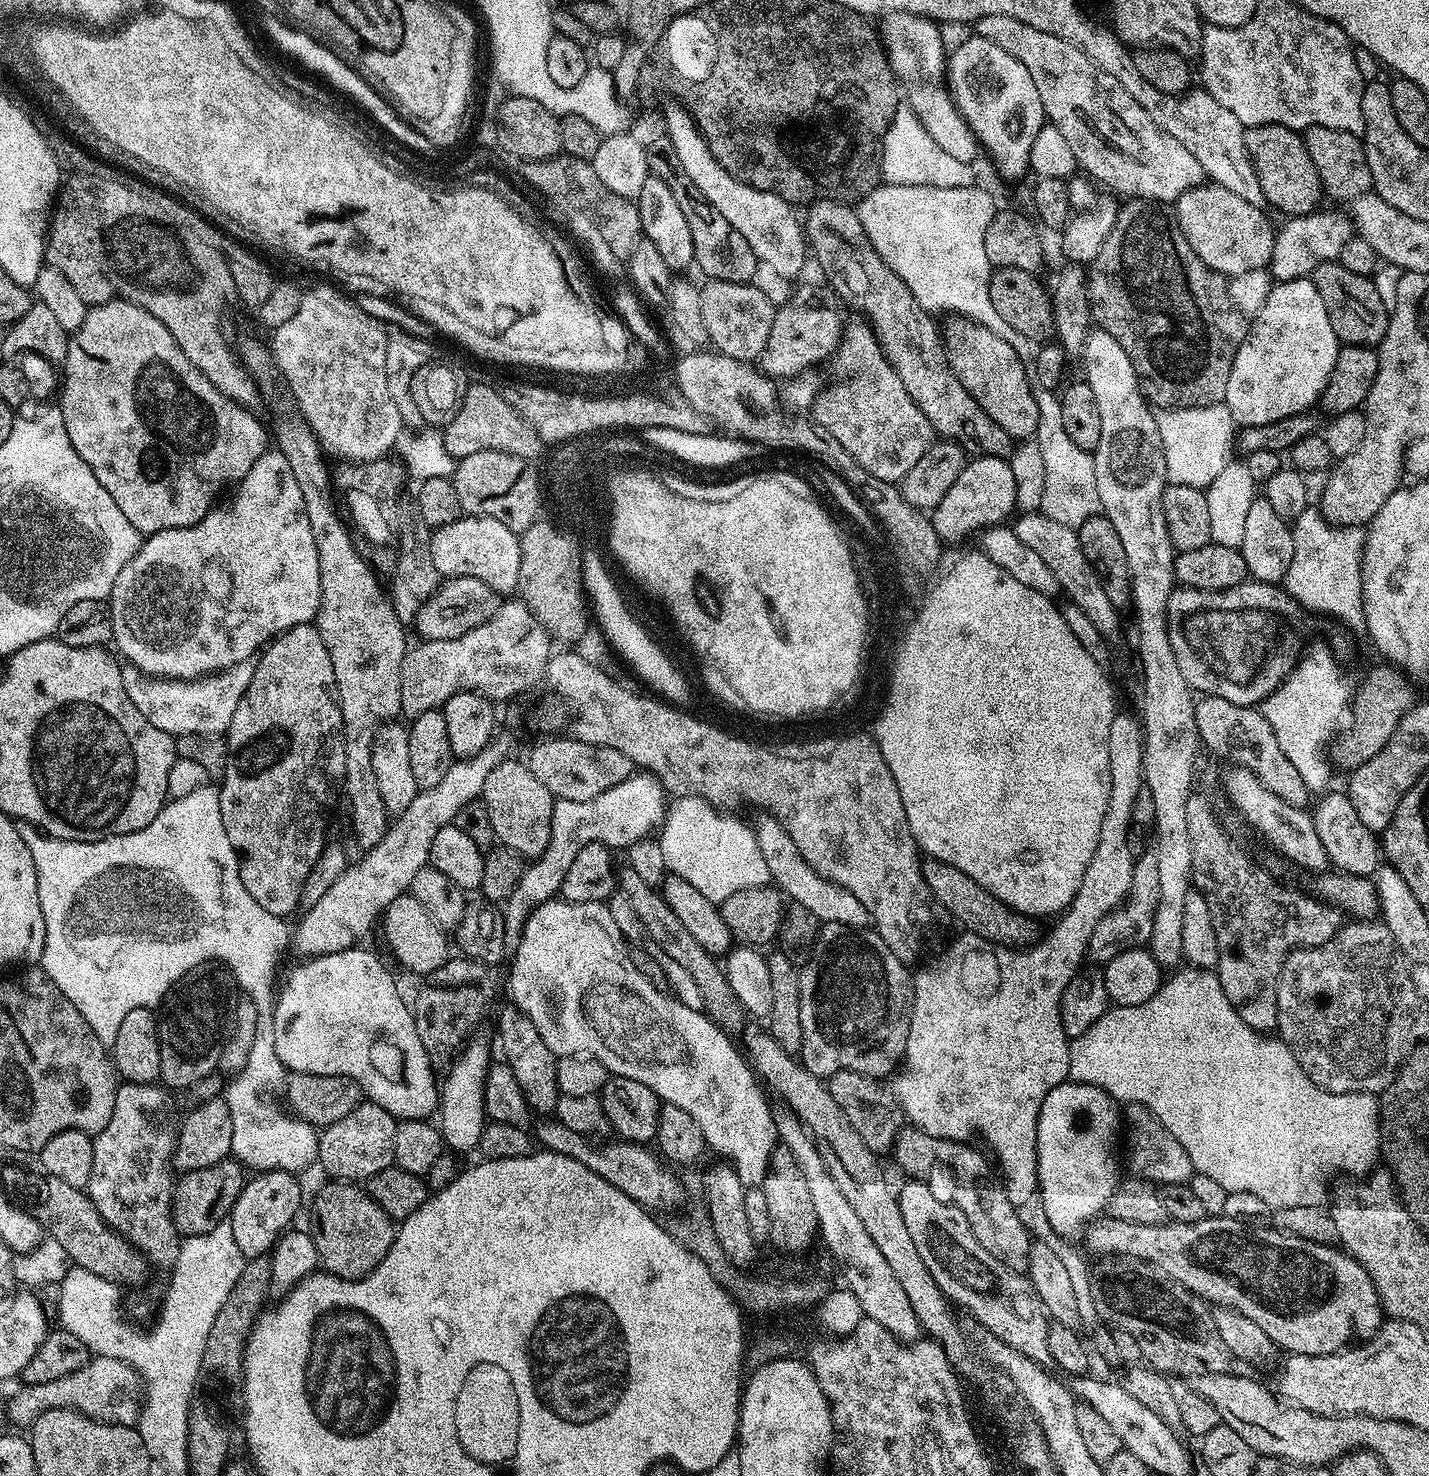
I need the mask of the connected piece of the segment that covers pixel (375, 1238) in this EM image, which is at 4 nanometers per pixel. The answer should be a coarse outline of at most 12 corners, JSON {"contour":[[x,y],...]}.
{"contour":[[328,1182],[310,1233],[323,1271],[360,1280],[397,1225],[356,1182]]}

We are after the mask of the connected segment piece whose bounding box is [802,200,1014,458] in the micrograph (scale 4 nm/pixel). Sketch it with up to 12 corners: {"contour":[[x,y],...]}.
{"contour":[[807,205],[827,287],[872,327],[937,437],[1011,457],[948,362],[933,313],[855,207]]}

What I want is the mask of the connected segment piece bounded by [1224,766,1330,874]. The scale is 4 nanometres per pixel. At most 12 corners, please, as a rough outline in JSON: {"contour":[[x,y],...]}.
{"contour":[[1248,768],[1224,776],[1229,800],[1276,851],[1312,874],[1329,867],[1312,812]]}

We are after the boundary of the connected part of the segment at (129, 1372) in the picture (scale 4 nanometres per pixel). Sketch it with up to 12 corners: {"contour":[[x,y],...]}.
{"contour":[[92,1356],[66,1377],[6,1400],[24,1429],[51,1408],[130,1428],[142,1381],[118,1358]]}

